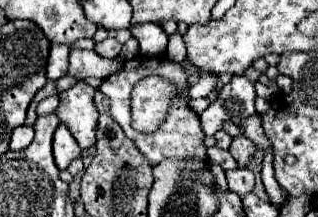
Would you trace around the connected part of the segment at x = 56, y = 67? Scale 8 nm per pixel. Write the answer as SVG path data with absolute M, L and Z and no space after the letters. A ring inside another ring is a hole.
M51 45L49 61L47 61L47 77L57 81L59 77L67 75L69 67L69 45Z

